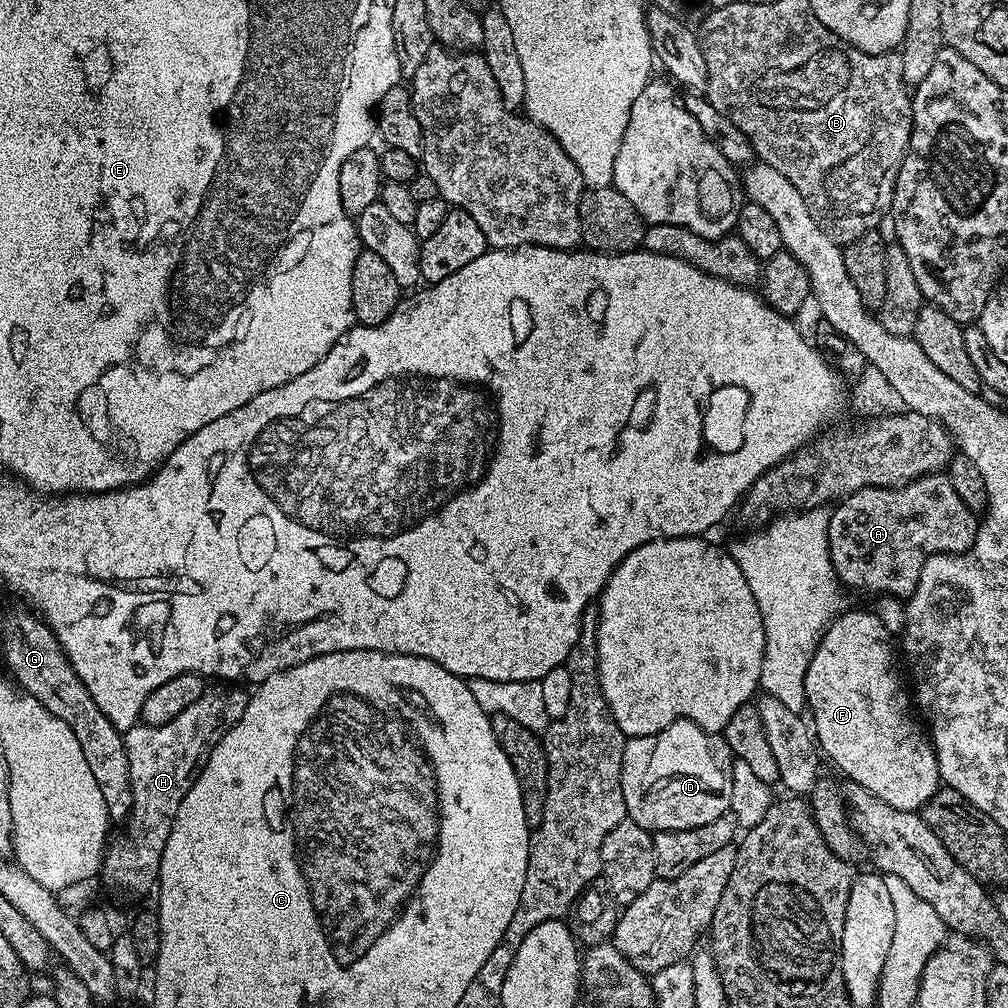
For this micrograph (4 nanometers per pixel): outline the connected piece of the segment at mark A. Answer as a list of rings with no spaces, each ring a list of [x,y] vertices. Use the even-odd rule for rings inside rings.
[[[933,474],[930,476],[920,476],[916,480],[911,480],[909,484],[900,485],[899,488],[863,488],[854,494],[843,497],[831,509],[828,518],[828,553],[832,559],[836,576],[839,577],[842,585],[847,586],[849,589],[850,587],[865,588],[868,592],[889,592],[886,593],[889,597],[904,598],[915,590],[922,566],[928,561],[929,556],[937,556],[940,552],[965,552],[976,541],[977,527],[977,513],[971,512],[966,506],[966,502],[962,502],[962,498],[958,498],[957,492],[954,491],[954,486],[950,486],[947,475]]]

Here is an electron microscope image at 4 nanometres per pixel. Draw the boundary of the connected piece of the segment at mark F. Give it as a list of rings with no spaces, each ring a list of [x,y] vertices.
[[[875,611],[841,612],[824,629],[810,658],[805,682],[806,708],[812,711],[810,724],[819,751],[825,757],[828,755],[849,776],[847,779],[851,783],[862,785],[870,794],[898,810],[919,813],[941,787],[938,758],[925,725],[918,719],[913,697],[909,689],[908,692],[904,689],[904,680],[888,640],[892,641],[890,633]]]

